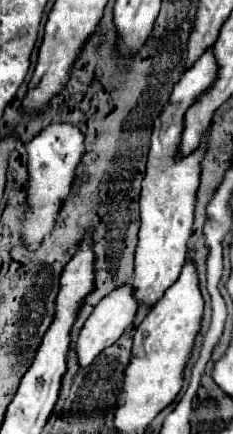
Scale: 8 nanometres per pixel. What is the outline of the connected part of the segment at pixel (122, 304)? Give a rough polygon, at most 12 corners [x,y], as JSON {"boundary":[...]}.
{"boundary":[[130,284],[110,292],[84,322],[80,368],[112,346],[138,310]]}

